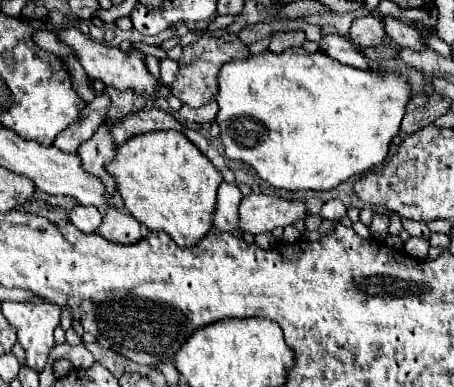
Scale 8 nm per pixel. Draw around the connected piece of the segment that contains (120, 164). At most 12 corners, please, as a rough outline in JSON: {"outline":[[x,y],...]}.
{"outline":[[179,131],[109,163],[127,211],[179,247],[213,227],[223,175]]}

